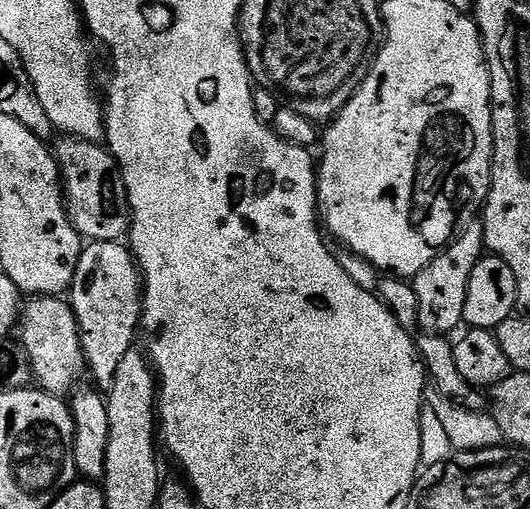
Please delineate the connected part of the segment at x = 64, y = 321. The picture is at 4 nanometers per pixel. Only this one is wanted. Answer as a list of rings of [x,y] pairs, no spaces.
[[[31,297],[22,307],[20,341],[28,352],[33,381],[48,394],[65,399],[81,383],[78,381],[82,374],[84,378],[87,373],[86,357],[78,335],[78,321],[65,297]]]

